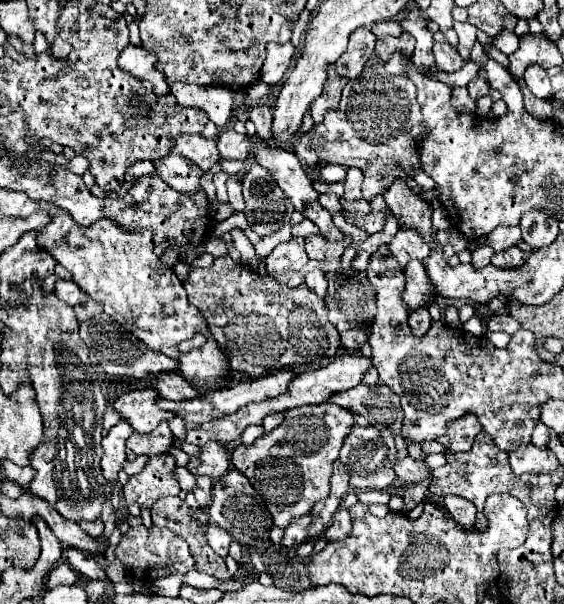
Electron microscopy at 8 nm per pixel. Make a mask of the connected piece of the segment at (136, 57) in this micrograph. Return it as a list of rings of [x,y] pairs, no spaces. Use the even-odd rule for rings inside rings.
[[[127,45],[119,57],[119,65],[121,69],[129,71],[131,75],[151,81],[155,85],[155,93],[157,95],[167,95],[169,93],[169,85],[163,77],[163,73],[157,69],[157,55],[149,53],[143,45]]]

